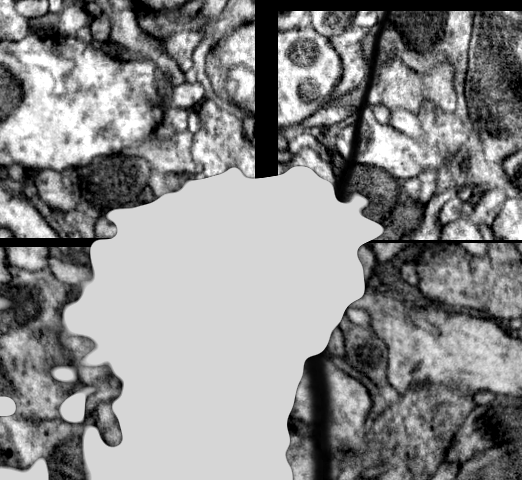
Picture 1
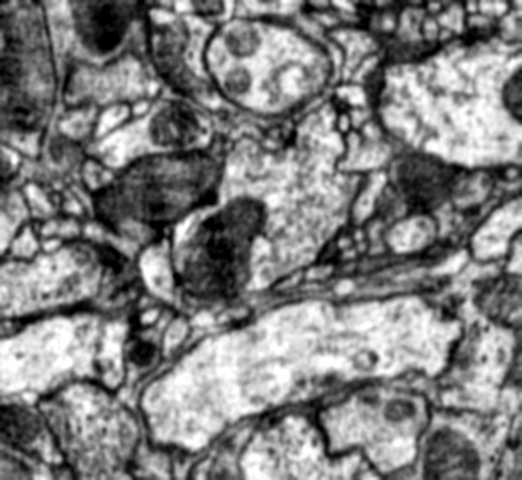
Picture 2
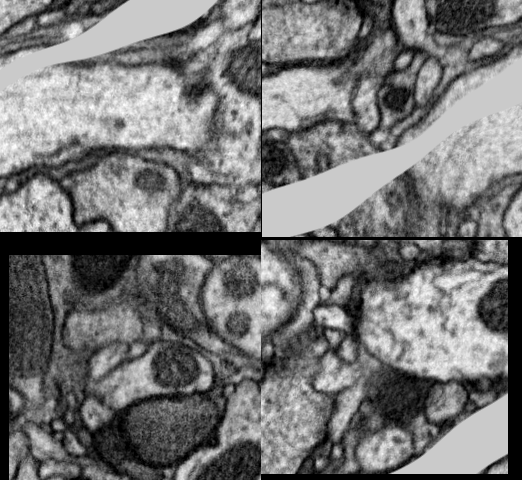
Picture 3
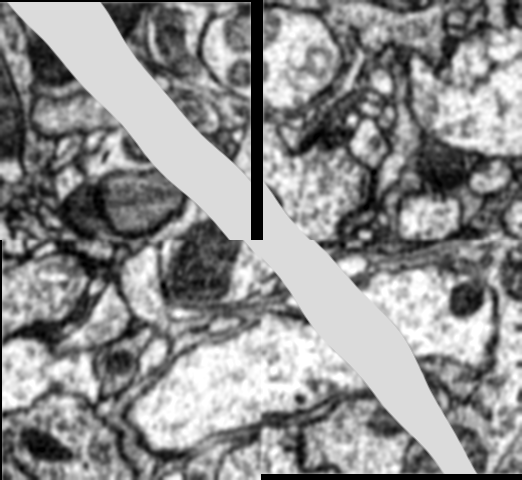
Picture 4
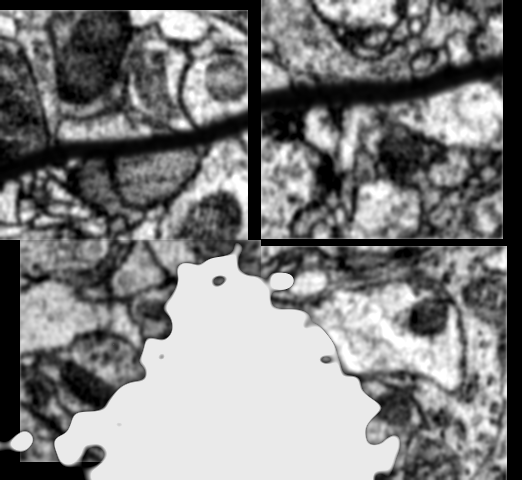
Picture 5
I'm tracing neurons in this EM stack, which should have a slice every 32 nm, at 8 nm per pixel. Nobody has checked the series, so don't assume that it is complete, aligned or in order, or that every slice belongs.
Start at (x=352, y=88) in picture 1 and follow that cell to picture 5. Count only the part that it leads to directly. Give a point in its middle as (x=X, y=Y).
(x=153, y=75)

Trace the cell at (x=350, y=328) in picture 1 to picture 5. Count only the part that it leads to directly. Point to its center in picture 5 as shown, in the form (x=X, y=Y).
(x=152, y=310)

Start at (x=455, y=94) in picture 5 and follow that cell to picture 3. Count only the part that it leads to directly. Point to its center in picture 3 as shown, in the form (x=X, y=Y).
(x=466, y=316)

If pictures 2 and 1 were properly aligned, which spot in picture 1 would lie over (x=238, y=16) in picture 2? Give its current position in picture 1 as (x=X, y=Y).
(x=309, y=28)

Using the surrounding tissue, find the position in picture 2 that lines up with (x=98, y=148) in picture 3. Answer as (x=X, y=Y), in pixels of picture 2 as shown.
(x=352, y=383)

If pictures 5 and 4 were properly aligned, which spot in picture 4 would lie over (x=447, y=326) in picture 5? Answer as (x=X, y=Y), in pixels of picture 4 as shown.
(x=486, y=309)

